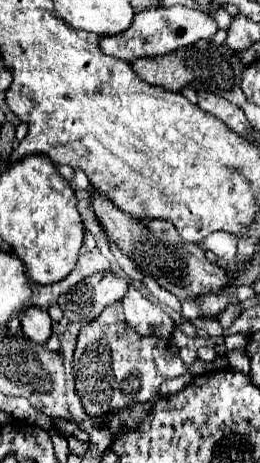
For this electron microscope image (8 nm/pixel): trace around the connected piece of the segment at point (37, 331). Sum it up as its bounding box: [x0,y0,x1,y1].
[21,307,51,343]

